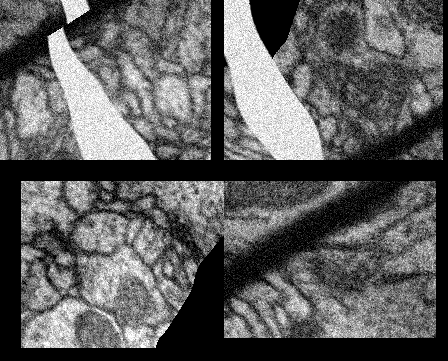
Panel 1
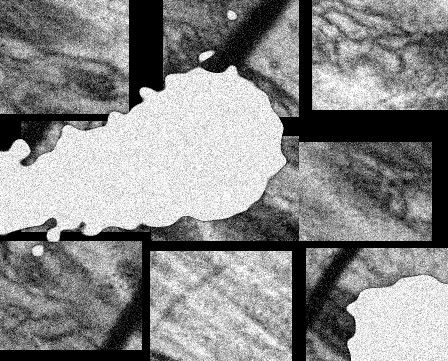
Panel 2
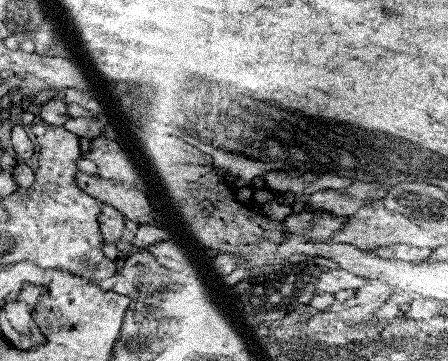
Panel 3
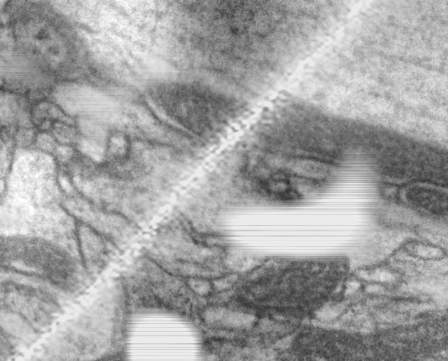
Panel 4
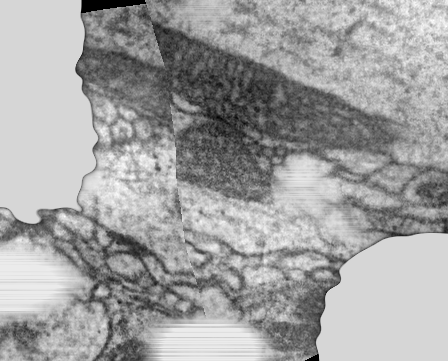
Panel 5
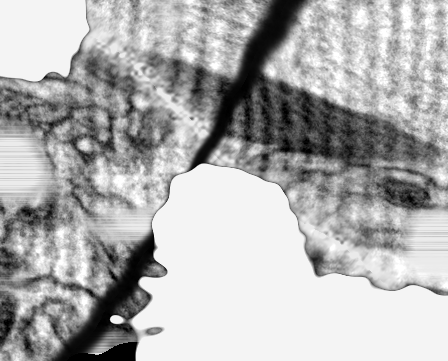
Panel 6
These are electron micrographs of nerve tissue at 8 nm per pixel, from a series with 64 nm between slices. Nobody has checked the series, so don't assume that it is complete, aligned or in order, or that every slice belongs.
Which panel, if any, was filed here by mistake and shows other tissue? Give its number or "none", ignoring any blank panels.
1

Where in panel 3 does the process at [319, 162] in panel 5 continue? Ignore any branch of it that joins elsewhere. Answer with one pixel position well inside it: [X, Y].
[274, 210]

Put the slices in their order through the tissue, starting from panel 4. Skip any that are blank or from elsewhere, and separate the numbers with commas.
4, 3, 6, 2, 5

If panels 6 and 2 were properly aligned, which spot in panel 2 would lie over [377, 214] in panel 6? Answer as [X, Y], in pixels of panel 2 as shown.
[64, 105]

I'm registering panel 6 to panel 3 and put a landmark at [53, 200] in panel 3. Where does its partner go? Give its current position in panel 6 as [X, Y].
[59, 222]

